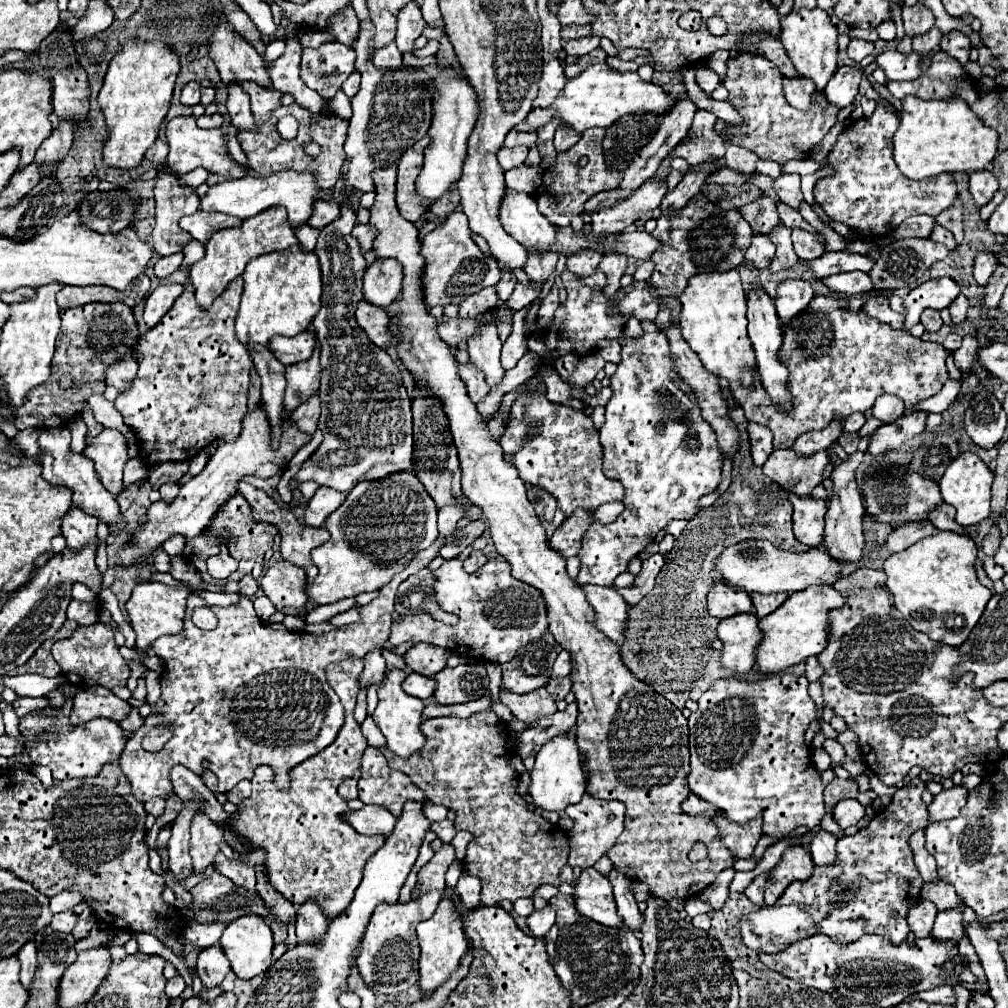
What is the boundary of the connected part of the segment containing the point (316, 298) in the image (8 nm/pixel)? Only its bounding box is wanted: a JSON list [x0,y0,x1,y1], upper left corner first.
[235,246,323,346]

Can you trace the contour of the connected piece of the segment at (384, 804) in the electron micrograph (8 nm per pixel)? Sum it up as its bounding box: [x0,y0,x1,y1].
[359,748,427,816]

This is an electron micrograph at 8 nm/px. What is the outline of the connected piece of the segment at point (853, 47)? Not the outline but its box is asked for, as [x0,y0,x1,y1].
[847,40,873,62]

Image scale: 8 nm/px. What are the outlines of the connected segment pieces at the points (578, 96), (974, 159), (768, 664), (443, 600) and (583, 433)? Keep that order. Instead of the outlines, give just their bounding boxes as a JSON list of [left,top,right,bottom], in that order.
[[517,64,677,134],[893,96,997,180],[757,586,845,674],[389,558,547,664],[499,390,623,516]]

